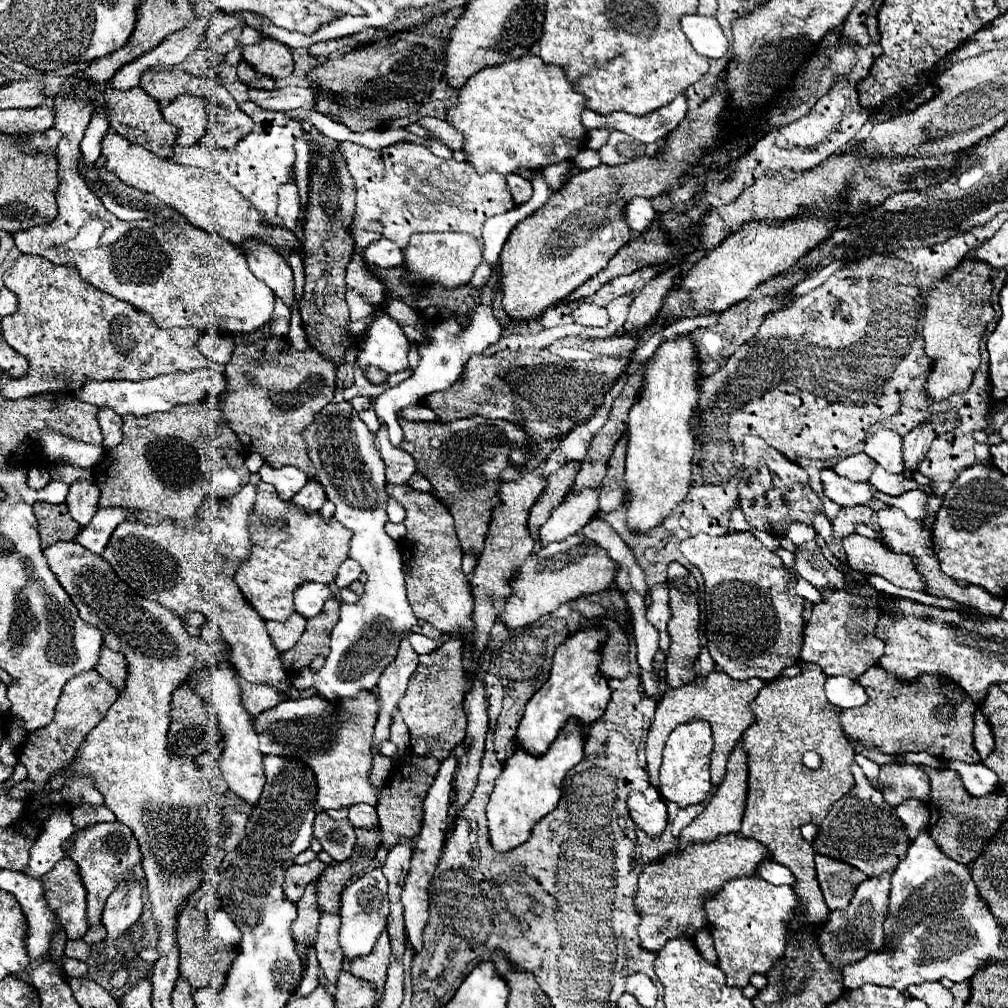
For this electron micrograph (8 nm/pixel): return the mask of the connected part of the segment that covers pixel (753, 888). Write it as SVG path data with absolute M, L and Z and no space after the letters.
M758 875L728 881L720 893L704 903L704 909L718 955L718 967L724 971L726 983L740 989L748 985L752 975L766 975L784 959L788 941L796 939L790 923L802 913L800 897L790 885L776 887Z

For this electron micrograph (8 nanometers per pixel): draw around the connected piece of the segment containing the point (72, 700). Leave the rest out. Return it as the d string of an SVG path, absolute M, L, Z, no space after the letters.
M84 671L78 677L72 677L62 689L52 723L48 727L28 733L26 741L20 747L18 761L26 765L28 779L46 783L54 771L66 769L74 759L78 745L104 719L106 711L112 707L116 697L118 697L118 691L108 681L104 681L96 671Z

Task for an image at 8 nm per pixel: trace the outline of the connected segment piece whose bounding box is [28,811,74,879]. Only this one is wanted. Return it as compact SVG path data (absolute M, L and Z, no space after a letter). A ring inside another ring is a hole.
M56 811L52 817L44 823L44 829L30 851L30 863L28 873L32 877L40 877L46 871L50 871L62 857L62 843L74 833L72 817L68 811Z

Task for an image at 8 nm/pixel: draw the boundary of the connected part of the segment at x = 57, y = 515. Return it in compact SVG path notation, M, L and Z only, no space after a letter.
M34 503L34 515L38 519L38 531L42 539L42 549L58 541L70 541L76 535L76 523L68 515L66 503Z

